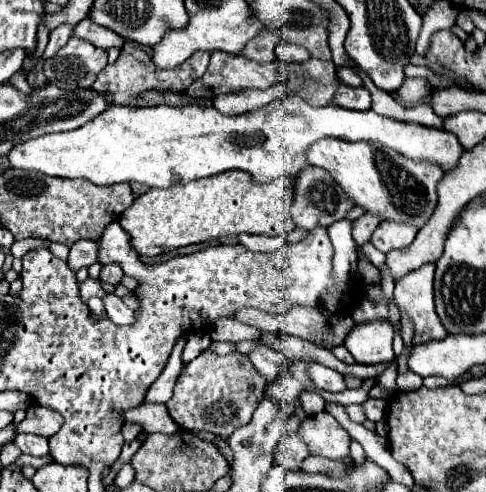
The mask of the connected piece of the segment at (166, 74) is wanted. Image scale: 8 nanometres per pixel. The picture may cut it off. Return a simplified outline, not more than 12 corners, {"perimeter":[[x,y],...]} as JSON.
{"perimeter":[[123,47],[93,83],[115,103],[145,89],[185,91],[209,63],[195,51],[181,67],[157,69],[141,49]]}

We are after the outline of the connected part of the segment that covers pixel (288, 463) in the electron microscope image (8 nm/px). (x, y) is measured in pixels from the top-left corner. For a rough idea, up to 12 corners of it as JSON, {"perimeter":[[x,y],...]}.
{"perimeter":[[297,433],[285,435],[275,465],[299,469],[311,453]]}

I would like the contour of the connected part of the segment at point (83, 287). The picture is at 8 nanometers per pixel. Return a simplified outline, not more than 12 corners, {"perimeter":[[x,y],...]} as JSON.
{"perimeter":[[87,277],[81,285],[81,297],[103,297],[99,281]]}

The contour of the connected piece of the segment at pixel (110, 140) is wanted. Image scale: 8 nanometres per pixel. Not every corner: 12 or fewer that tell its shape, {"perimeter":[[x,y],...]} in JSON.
{"perimeter":[[299,95],[245,115],[111,107],[11,169],[167,189],[297,175],[321,137],[445,171],[453,133]]}

